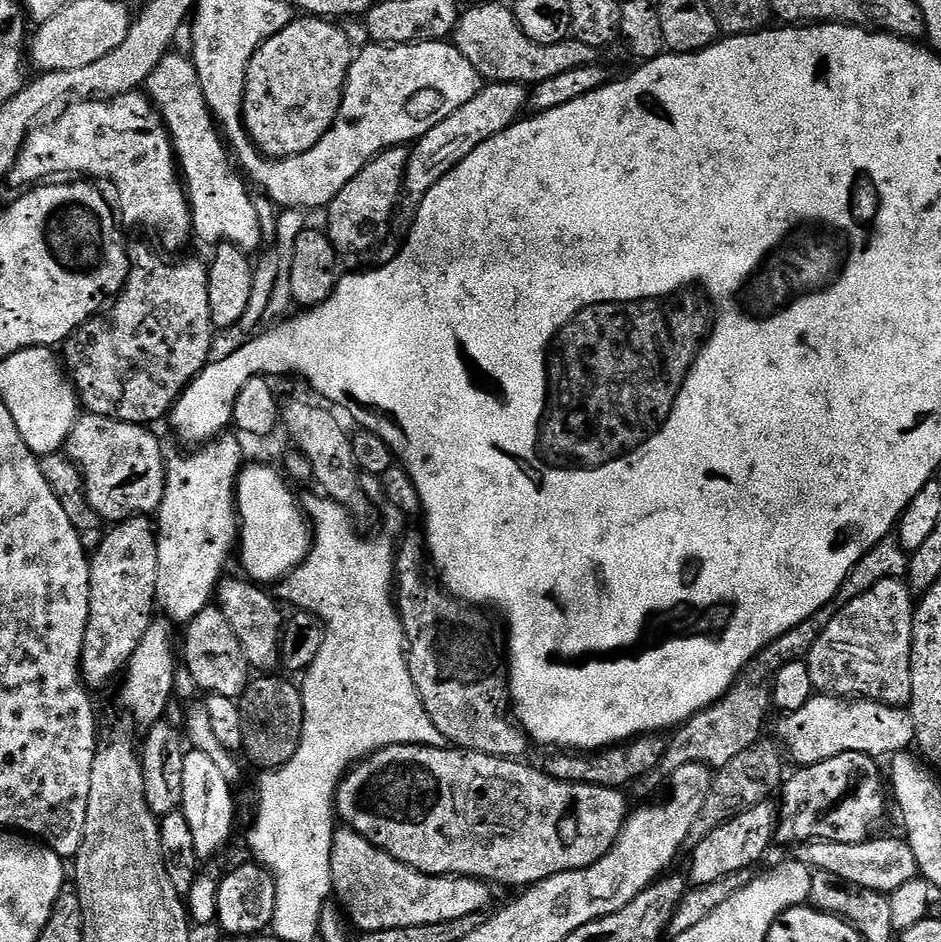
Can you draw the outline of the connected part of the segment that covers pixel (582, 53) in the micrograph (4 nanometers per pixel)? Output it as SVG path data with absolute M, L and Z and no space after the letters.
M482 2L473 8L465 7L456 23L454 33L456 49L478 70L481 78L498 84L523 84L535 86L546 82L546 78L554 78L566 70L574 70L578 66L597 63L597 49L591 48L575 38L558 42L554 46L542 46L526 34L516 21L516 13L504 4L488 4Z

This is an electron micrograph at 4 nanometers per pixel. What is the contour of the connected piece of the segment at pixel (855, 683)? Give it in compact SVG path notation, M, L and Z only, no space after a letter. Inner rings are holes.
M904 580L878 582L866 594L858 594L822 630L807 654L813 689L826 696L876 700L895 708L911 705L913 611L914 593Z

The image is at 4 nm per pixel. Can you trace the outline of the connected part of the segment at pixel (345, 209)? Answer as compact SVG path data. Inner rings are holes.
M379 159L368 160L346 186L329 204L328 225L326 231L336 251L336 259L348 270L368 270L377 263L384 252L384 243L388 240L388 231L392 228L392 215L396 212L396 203L402 197L403 175L380 176Z

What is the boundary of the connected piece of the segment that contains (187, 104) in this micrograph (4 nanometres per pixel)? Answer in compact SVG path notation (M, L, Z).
M167 54L158 62L146 83L146 92L160 109L160 117L172 137L188 205L192 207L192 231L198 236L200 232L201 238L209 240L212 246L233 244L244 253L255 253L264 232L260 229L260 212L248 193L249 185L238 171L225 141L217 135L218 125L202 94L191 59L187 55L174 55Z

